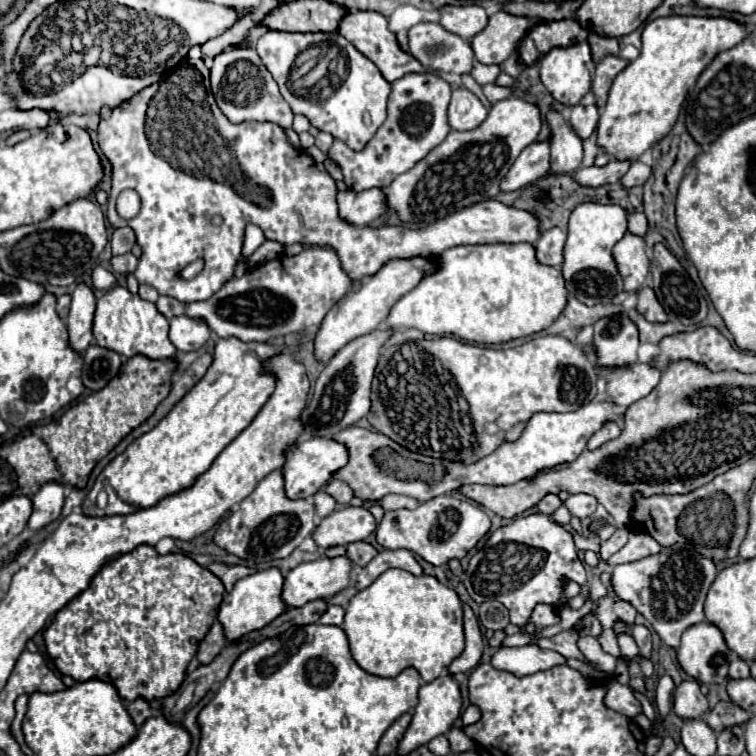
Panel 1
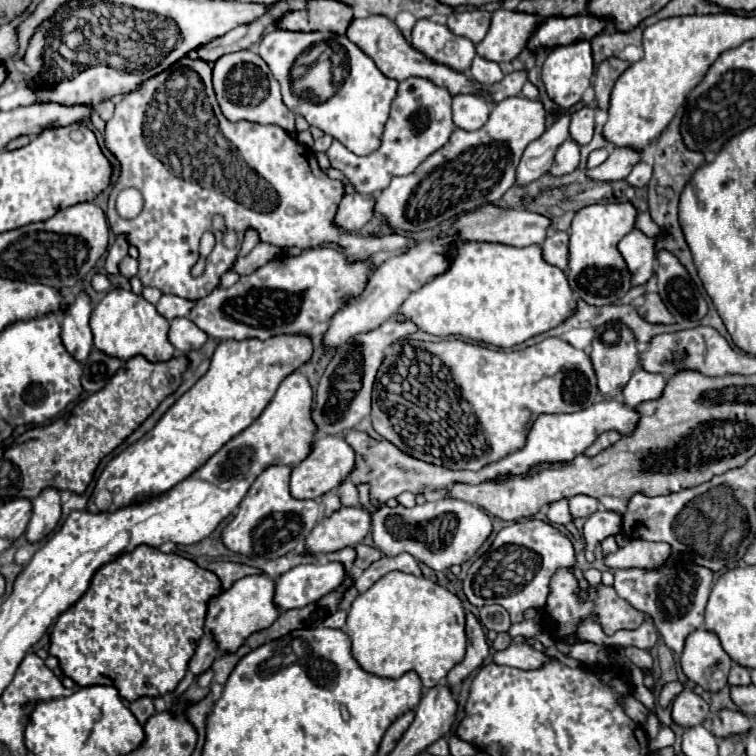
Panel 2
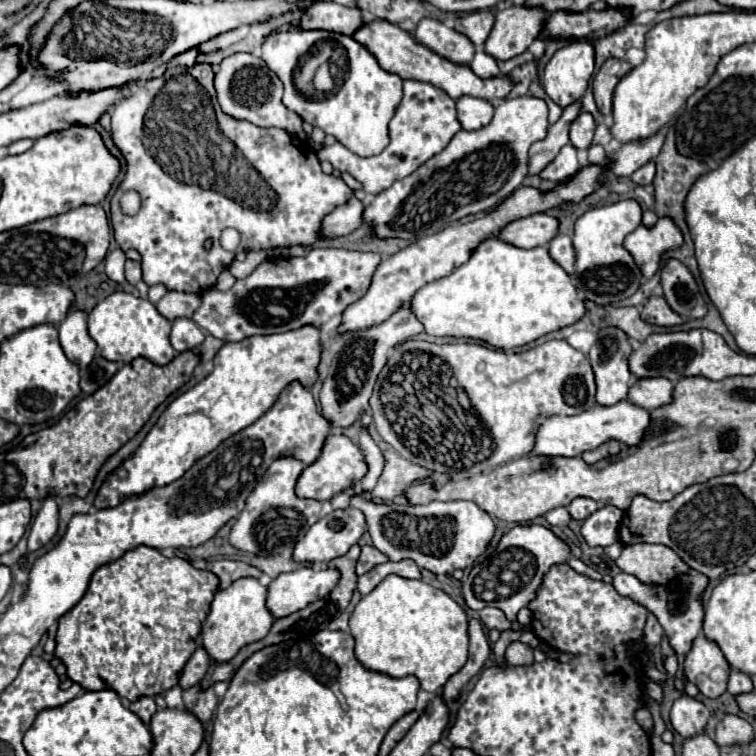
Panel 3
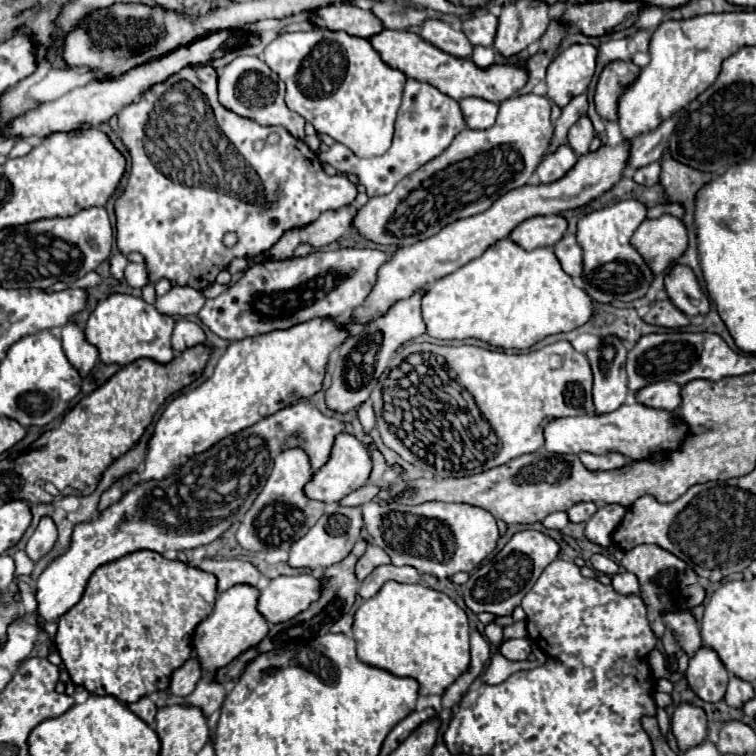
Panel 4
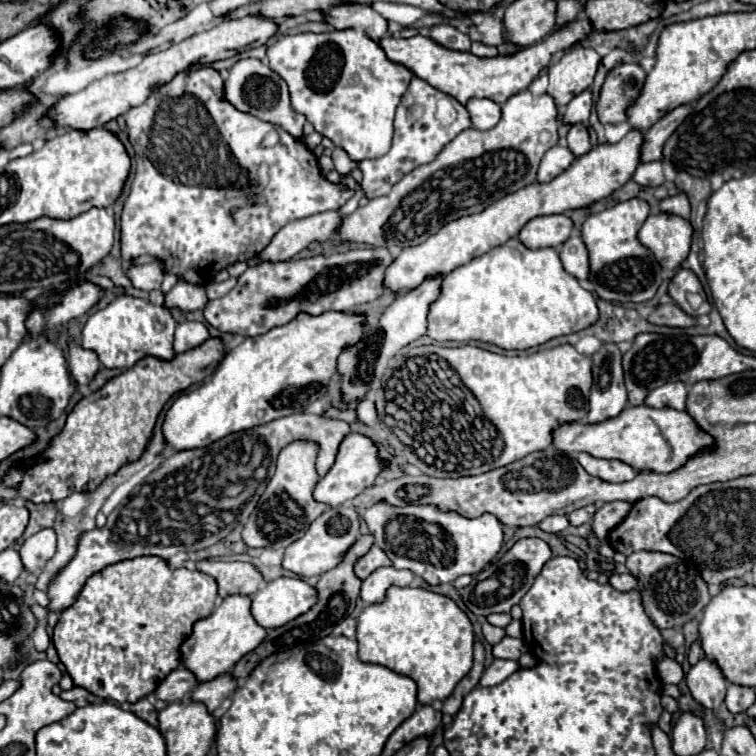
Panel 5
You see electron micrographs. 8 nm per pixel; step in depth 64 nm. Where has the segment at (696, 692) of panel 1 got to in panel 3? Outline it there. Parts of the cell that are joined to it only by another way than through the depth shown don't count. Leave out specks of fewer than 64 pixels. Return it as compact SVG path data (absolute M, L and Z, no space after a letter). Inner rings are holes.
M688 694L680 696L674 702L672 712L670 712L672 728L678 734L682 734L682 738L690 738L690 736L702 732L706 728L708 718L710 718L708 708L700 700L696 700L696 698L688 696Z

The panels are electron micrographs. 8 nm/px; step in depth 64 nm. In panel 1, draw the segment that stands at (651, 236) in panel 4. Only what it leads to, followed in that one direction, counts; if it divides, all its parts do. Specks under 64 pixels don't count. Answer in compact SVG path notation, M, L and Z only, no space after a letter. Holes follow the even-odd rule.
M628 232L612 248L612 256L618 264L618 274L624 280L624 290L636 292L650 272L650 258L644 252L642 236L634 236Z

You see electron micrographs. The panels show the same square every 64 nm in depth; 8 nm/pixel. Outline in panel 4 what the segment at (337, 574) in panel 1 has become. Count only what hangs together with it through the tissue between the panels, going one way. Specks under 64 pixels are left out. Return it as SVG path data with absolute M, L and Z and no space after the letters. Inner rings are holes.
M310 572L296 576L278 576L270 580L268 588L262 590L258 610L272 624L286 622L316 602L320 598L320 590L320 578L312 576Z

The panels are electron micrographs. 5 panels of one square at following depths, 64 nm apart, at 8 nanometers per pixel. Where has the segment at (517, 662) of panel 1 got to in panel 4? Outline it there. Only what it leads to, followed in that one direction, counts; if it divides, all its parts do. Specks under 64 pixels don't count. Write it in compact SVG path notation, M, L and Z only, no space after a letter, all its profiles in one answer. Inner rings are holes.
M508 640L500 646L500 652L508 658L508 660L528 660L532 648L528 646L528 640Z

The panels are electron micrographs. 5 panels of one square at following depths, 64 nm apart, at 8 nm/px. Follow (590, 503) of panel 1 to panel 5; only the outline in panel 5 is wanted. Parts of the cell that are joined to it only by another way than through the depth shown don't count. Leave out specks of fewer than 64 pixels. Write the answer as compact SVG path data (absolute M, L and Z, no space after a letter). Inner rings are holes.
M594 504L582 506L582 508L574 510L574 512L570 512L570 514L568 514L568 520L570 520L572 526L580 526L580 524L584 524L584 522L590 522L592 516L594 516L594 512L596 512Z

